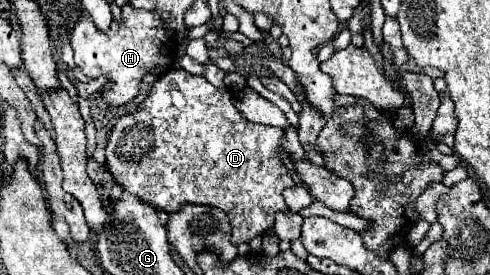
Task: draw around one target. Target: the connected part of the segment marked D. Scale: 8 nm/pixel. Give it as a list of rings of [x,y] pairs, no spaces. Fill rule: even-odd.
[[[179,68],[163,74],[155,82],[143,100],[143,106],[117,120],[105,150],[107,166],[123,190],[167,214],[177,212],[183,204],[209,204],[221,208],[231,220],[233,244],[239,244],[263,234],[269,226],[273,226],[275,214],[287,208],[281,192],[287,186],[293,186],[293,180],[277,154],[281,138],[283,128],[245,120],[233,106],[229,90],[217,90],[205,78]]]

